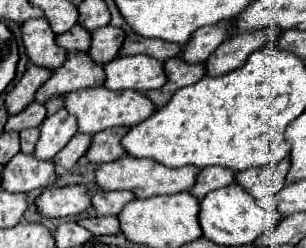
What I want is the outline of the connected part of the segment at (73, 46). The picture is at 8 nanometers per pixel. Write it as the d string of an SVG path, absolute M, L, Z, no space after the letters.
M75 24L73 30L67 30L65 34L57 36L57 44L67 52L87 52L89 42L91 42L89 32L85 32L79 24Z

